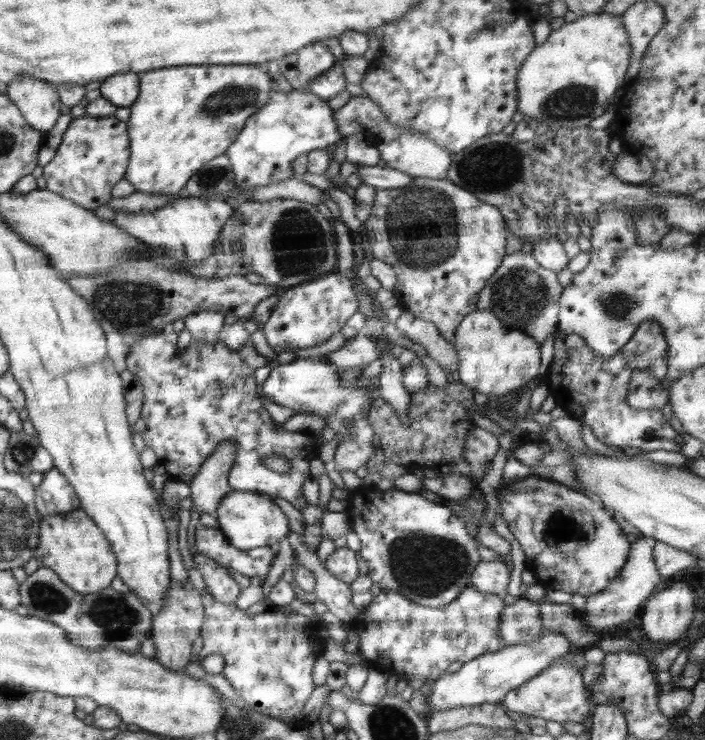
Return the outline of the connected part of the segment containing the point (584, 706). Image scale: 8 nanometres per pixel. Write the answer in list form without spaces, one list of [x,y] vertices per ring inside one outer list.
[[[574,662],[550,666],[505,695],[503,707],[532,717],[563,723],[584,722],[589,712],[589,700],[579,667]]]

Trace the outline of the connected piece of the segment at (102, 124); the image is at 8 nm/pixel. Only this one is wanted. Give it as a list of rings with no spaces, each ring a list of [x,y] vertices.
[[[88,114],[73,119],[64,132],[56,156],[44,166],[46,189],[94,211],[107,204],[113,187],[124,179],[130,163],[128,125],[116,115],[93,117]]]

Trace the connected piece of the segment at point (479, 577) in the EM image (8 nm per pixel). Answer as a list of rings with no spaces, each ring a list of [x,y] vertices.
[[[504,560],[480,561],[472,571],[470,585],[478,591],[494,593],[504,598],[508,592],[506,588],[510,582],[510,571]]]

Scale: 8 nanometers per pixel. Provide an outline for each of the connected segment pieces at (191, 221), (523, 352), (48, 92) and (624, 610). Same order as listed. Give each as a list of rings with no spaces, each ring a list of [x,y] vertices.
[[[186,196],[176,198],[174,202],[158,208],[155,212],[117,212],[112,222],[145,243],[165,248],[167,253],[174,255],[179,261],[199,263],[213,255],[214,240],[220,236],[224,224],[228,223],[233,213],[234,208],[223,199]]]
[[[476,309],[464,315],[462,322],[454,333],[452,341],[458,355],[458,381],[474,392],[482,392],[492,396],[492,399],[508,397],[518,389],[528,384],[534,384],[540,379],[539,368],[541,363],[541,352],[534,337],[524,333],[520,329],[510,329],[504,320],[496,313],[488,309]]]
[[[24,74],[16,76],[3,89],[22,110],[27,123],[48,134],[60,116],[61,99],[56,87],[54,83]]]
[[[639,535],[638,540],[631,545],[626,564],[618,576],[604,590],[586,597],[586,603],[580,609],[579,617],[583,625],[592,633],[603,636],[621,624],[628,623],[628,620],[632,620],[636,616],[636,612],[643,607],[644,602],[664,585],[664,580],[658,574],[658,568],[654,564],[654,556],[652,556],[652,549],[654,549],[656,541],[652,537]]]

